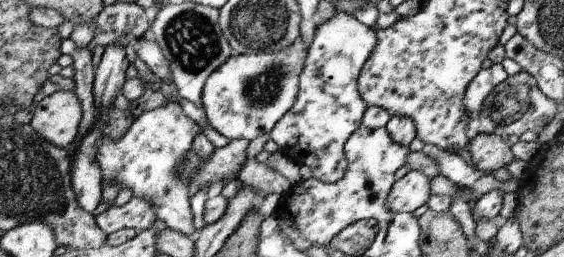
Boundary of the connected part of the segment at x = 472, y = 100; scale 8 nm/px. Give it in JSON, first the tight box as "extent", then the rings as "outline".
{"extent":[463,64,507,120],"outline":[[[493,64],[489,68],[481,69],[478,75],[468,84],[463,104],[467,109],[467,116],[471,120],[480,113],[486,96],[489,96],[494,87],[502,83],[507,76],[502,64]]]}

